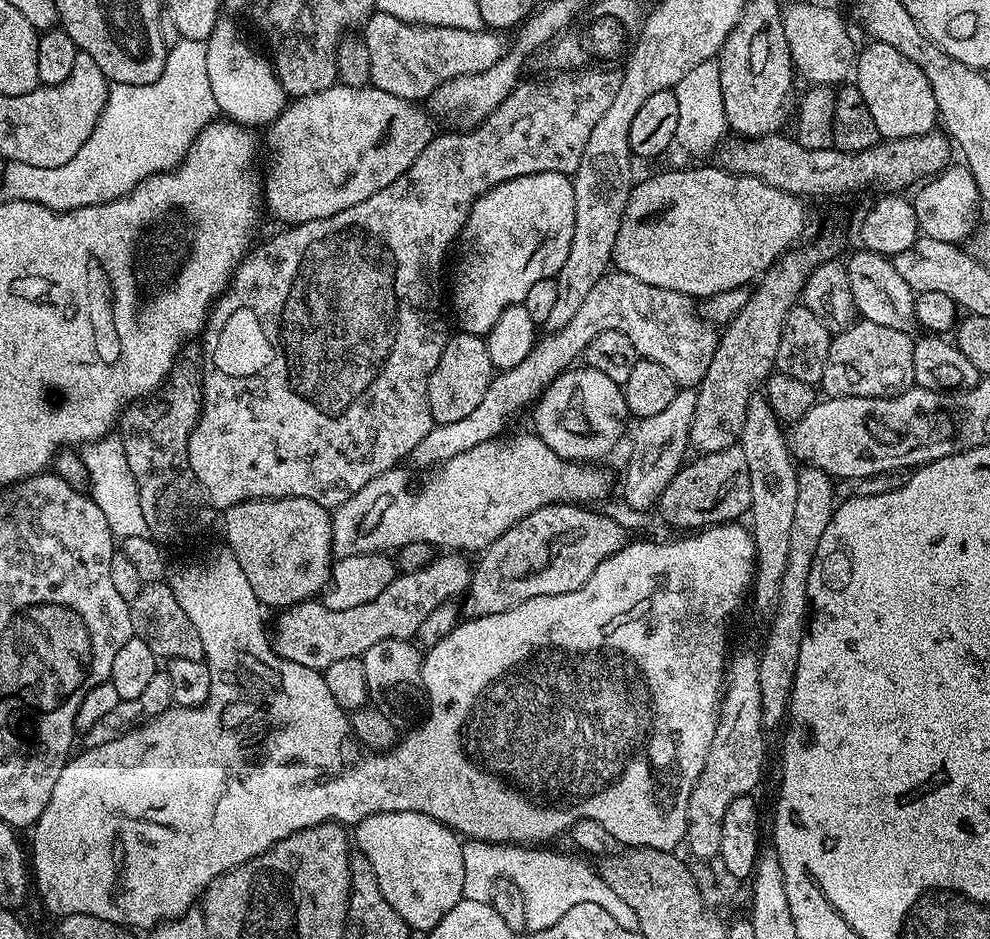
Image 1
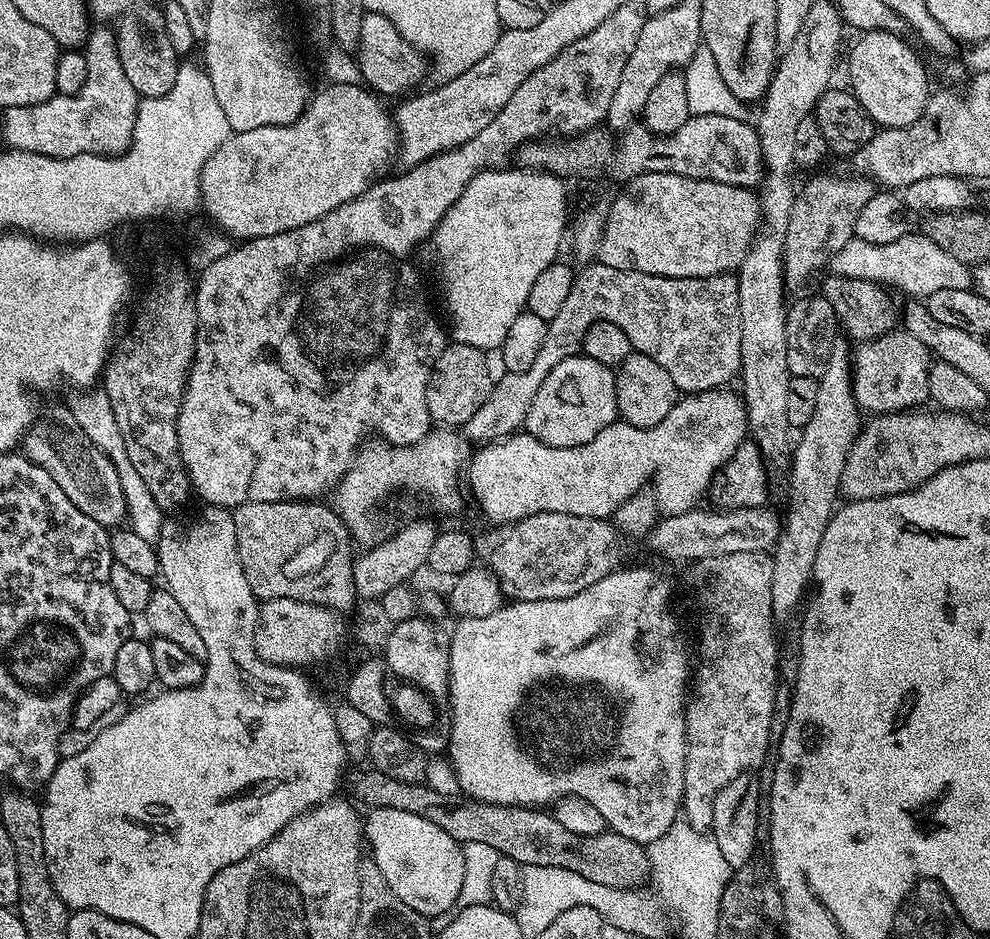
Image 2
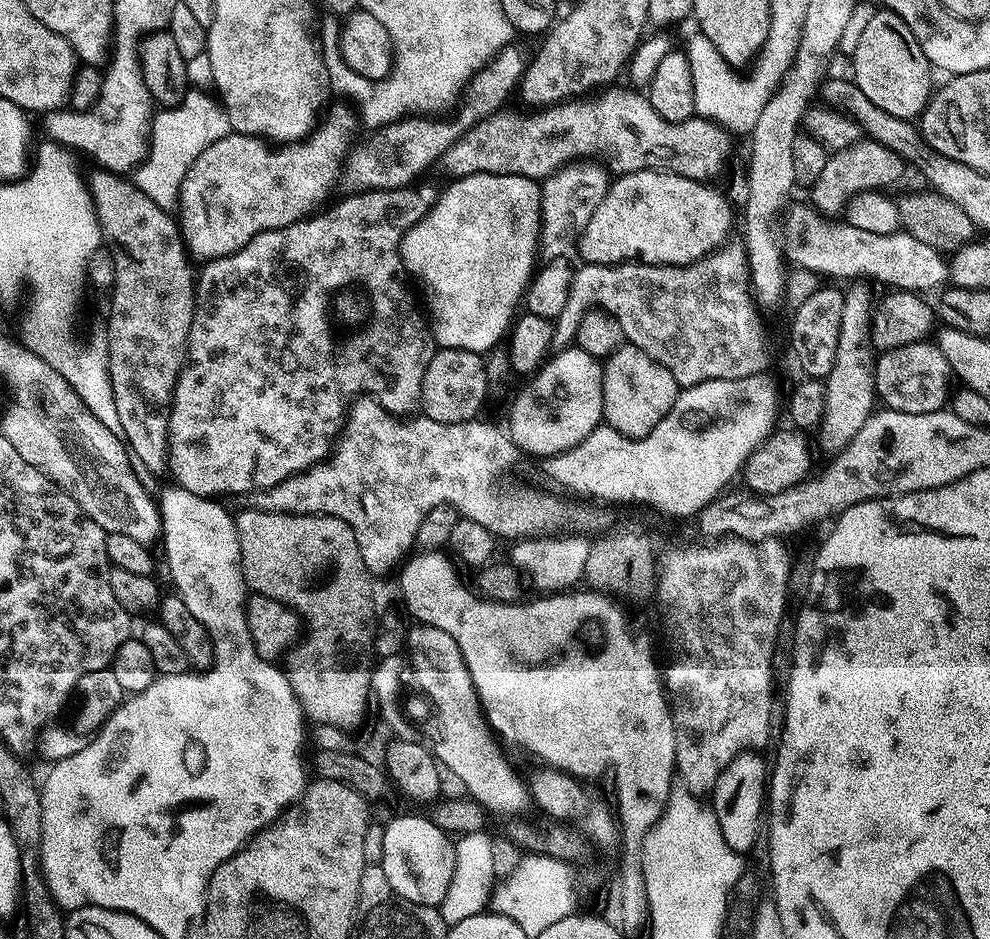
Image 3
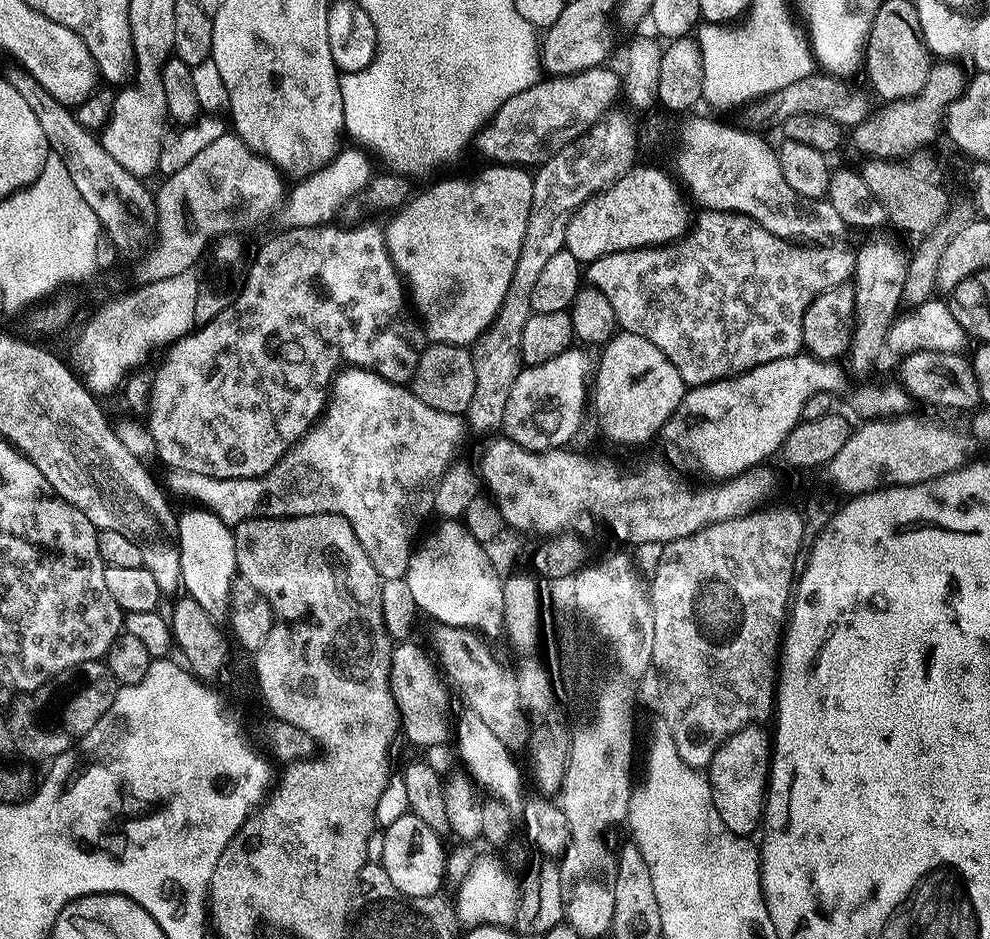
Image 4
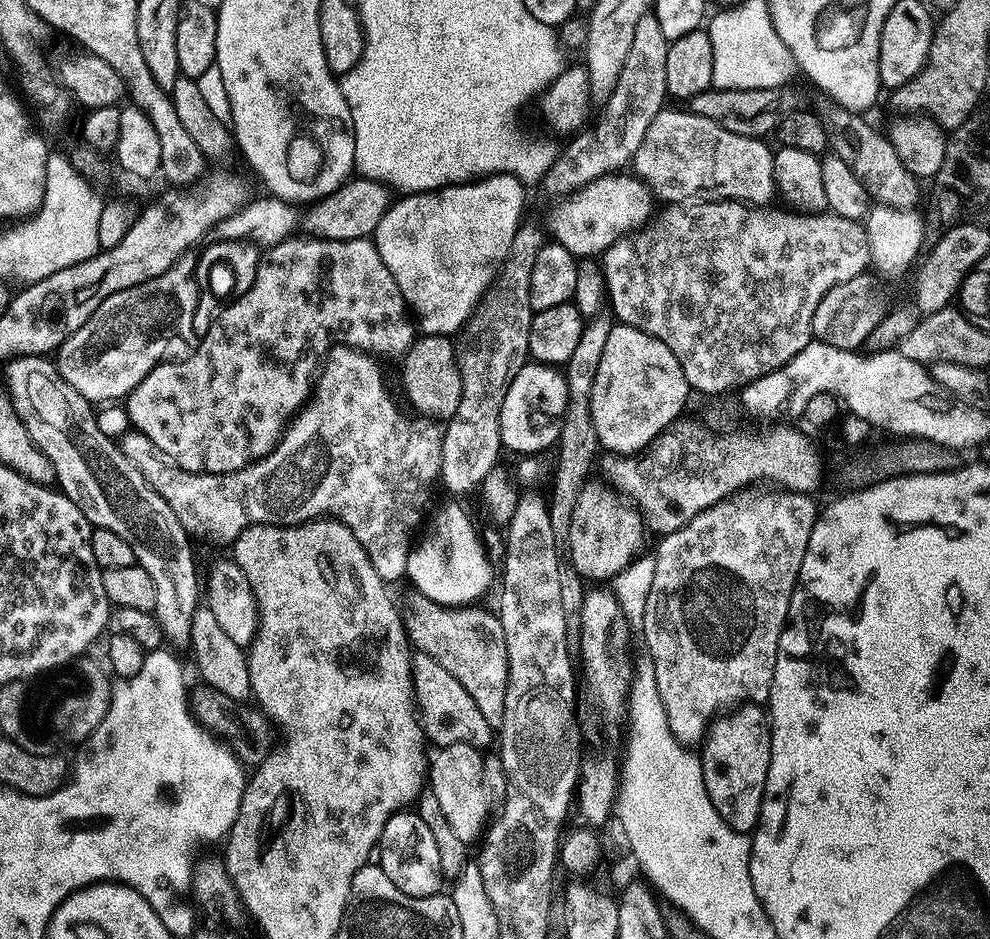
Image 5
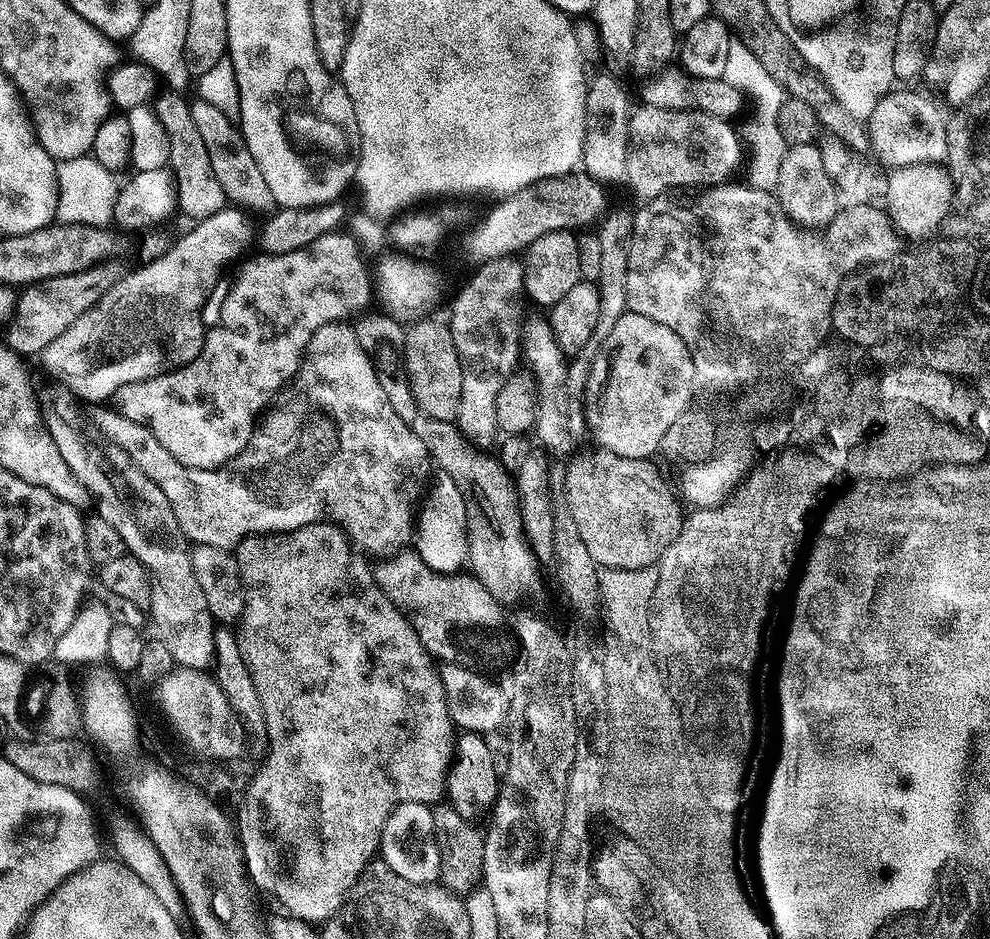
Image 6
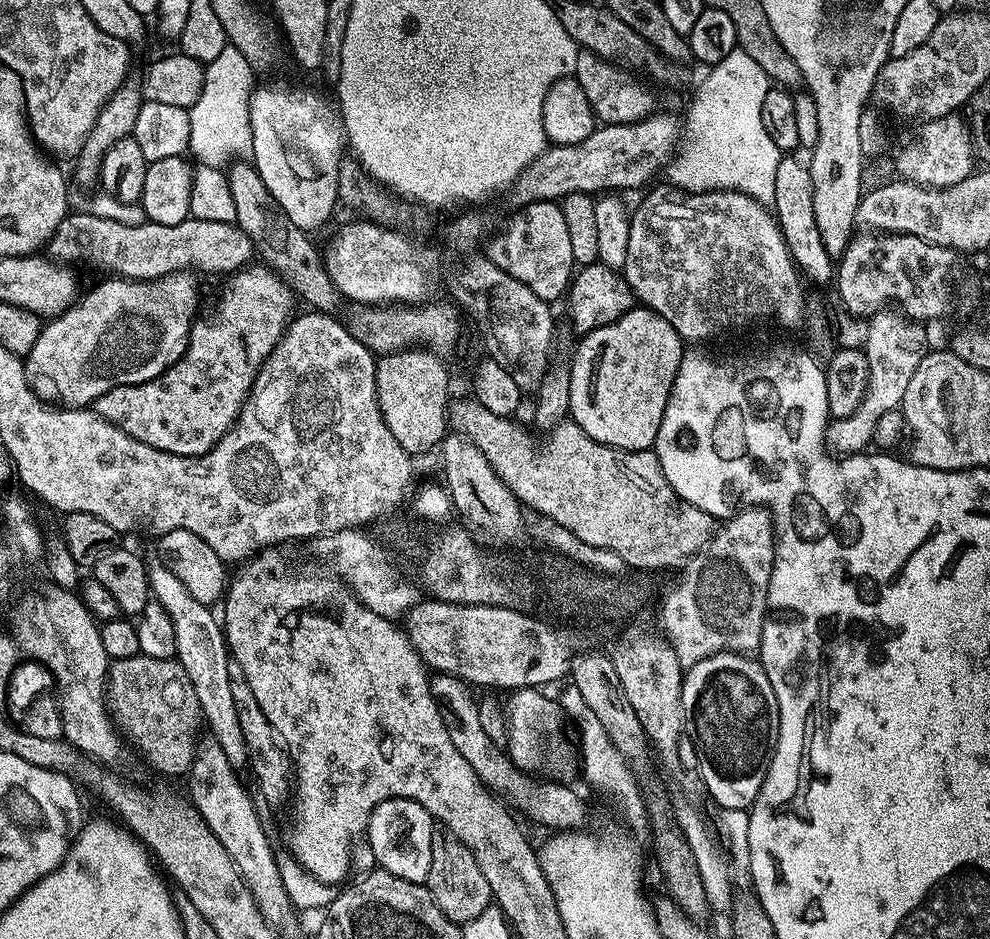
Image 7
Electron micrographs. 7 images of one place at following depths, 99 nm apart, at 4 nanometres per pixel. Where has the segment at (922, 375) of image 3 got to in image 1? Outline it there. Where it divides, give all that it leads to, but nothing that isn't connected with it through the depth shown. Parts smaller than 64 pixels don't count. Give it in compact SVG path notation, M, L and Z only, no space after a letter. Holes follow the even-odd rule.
M860 318L841 327L830 342L826 370L822 370L819 387L823 395L882 398L896 396L916 383L914 378L914 340L908 332Z

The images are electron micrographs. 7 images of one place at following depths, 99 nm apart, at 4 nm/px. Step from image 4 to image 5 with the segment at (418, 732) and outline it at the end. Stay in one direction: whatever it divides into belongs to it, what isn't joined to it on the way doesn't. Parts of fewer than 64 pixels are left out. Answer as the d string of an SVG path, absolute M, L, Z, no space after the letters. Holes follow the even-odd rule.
M416 652L412 657L412 691L416 697L420 726L424 730L429 745L434 744L433 746L437 749L441 749L452 743L469 743L472 747L484 750L487 749L486 746L491 740L493 743L494 730L490 726L490 722L486 722L486 718L482 718L482 710L478 710L478 706L474 706L474 698L470 698L470 694L466 694L462 682L458 682L458 678L454 678L454 674L450 674L450 670L438 666L438 662L434 662L434 658L421 652Z

